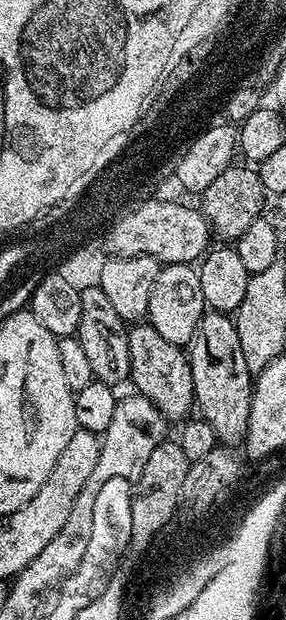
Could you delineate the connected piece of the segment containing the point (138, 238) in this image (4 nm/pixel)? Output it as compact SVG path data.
M169 198L161 203L153 201L148 203L148 206L136 208L135 214L124 219L124 222L116 227L116 231L113 231L112 247L133 256L149 255L164 265L195 264L209 250L214 232L208 226L208 218L204 216L203 211L192 207L187 207L184 203L175 203Z

